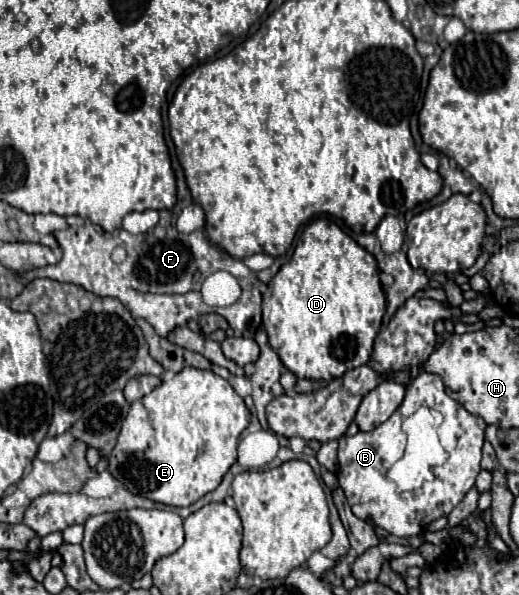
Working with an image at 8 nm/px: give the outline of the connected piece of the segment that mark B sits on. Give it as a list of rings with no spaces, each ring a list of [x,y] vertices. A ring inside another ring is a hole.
[[[422,372],[406,386],[406,398],[398,406],[398,410],[372,432],[358,432],[356,436],[342,436],[338,446],[338,484],[344,488],[348,504],[352,512],[368,522],[370,526],[380,526],[394,536],[420,536],[428,524],[442,514],[448,514],[466,492],[474,486],[474,480],[480,472],[482,458],[482,442],[484,442],[484,426],[480,420],[470,414],[458,400],[450,398],[444,390],[442,376]],[[428,406],[432,410],[442,412],[444,422],[436,428],[438,440],[446,450],[448,458],[444,464],[432,468],[434,480],[422,482],[418,490],[398,492],[398,484],[390,480],[390,464],[402,456],[402,430],[400,424],[414,408]]]

